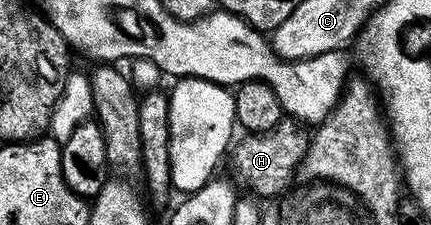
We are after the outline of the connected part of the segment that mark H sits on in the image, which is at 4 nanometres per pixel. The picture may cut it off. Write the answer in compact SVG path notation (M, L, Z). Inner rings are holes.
M291 117L282 118L279 125L263 135L246 134L238 144L232 146L233 165L238 177L250 188L254 196L275 197L285 190L293 173L300 168L309 151L310 134L308 130Z

